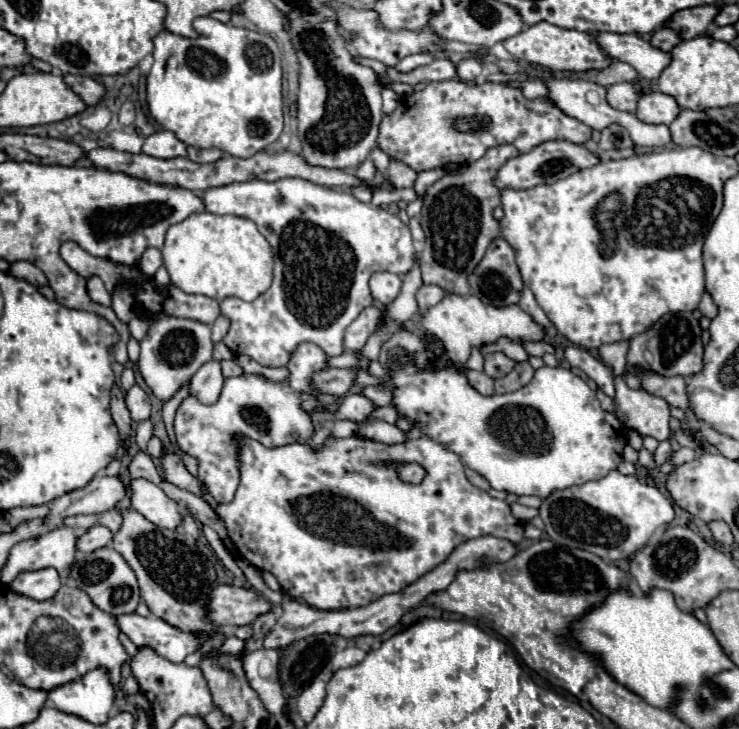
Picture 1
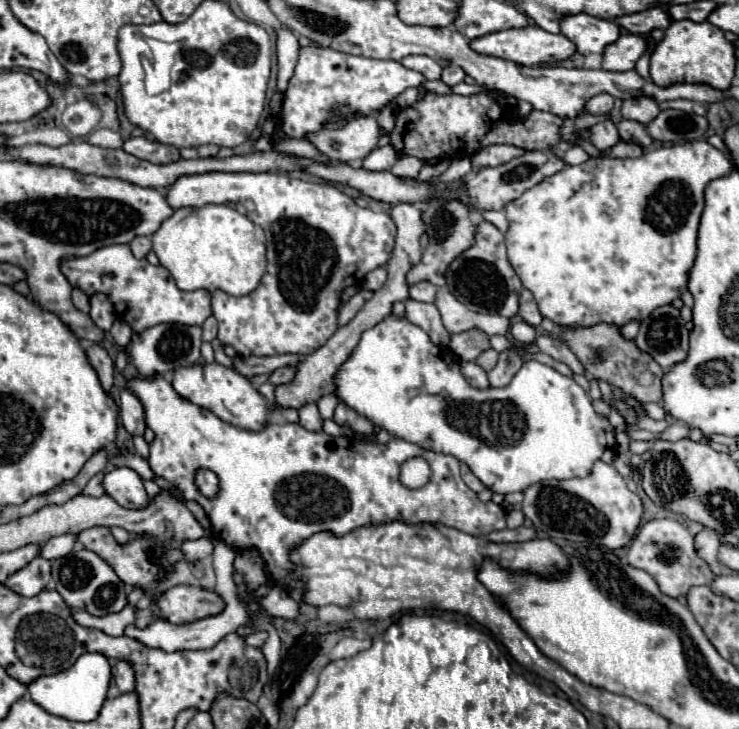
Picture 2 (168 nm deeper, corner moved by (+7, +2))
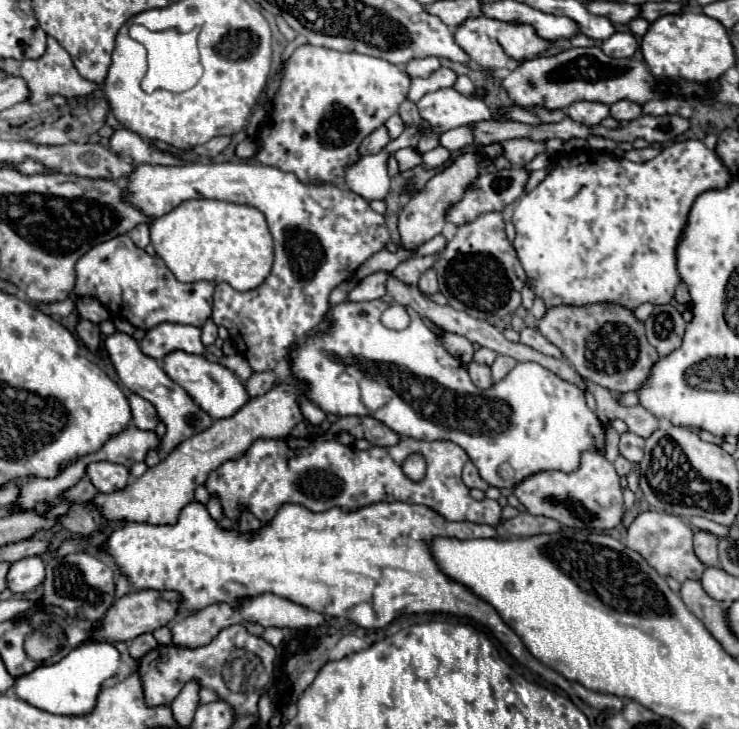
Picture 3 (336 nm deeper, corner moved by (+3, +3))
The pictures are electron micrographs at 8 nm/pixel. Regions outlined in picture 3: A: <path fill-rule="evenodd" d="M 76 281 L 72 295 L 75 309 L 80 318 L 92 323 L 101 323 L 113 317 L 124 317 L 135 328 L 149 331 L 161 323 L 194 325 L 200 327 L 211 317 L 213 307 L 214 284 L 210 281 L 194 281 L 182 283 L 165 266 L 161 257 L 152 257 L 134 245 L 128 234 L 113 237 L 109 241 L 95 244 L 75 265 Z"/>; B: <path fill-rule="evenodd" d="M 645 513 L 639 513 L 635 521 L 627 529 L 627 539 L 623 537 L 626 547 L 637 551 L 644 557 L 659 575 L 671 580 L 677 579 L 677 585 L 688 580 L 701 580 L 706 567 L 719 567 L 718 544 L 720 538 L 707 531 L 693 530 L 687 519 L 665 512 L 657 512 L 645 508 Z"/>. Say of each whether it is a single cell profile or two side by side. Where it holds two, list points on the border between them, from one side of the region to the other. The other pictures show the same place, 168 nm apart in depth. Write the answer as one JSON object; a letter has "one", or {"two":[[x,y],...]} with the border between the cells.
{"A":{"two":[[74,297],[76,295],[93,296],[111,317]]},"B":{"two":[[695,531],[692,537],[693,551],[706,566]]}}

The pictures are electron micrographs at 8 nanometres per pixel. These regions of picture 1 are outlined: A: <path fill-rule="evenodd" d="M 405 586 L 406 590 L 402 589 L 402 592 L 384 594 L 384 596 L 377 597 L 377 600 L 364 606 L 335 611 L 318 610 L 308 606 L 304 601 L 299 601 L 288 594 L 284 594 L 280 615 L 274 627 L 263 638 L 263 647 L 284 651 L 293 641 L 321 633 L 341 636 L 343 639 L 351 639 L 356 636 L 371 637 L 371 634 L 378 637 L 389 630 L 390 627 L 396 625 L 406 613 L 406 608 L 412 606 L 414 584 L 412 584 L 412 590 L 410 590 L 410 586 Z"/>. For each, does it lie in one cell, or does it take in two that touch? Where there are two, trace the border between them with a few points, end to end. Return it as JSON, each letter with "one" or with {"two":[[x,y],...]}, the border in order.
{"A":"one"}

